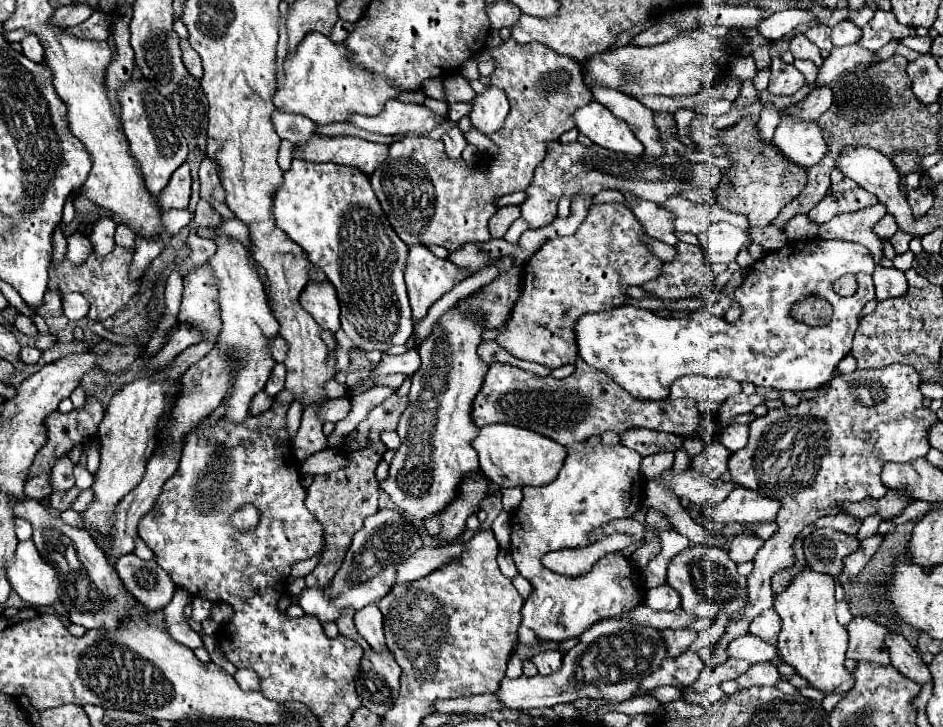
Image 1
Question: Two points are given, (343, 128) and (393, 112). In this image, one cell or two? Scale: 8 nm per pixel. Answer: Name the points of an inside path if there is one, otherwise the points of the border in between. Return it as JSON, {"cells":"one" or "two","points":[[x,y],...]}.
{"cells":"two","points":[[348,121],[350,124],[360,129],[370,131],[372,133],[386,136],[394,136]]}

